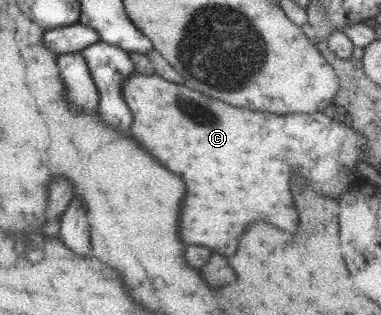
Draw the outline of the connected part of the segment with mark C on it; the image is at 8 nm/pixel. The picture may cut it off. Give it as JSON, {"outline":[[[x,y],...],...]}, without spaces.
{"outline":[[[138,72],[131,73],[121,85],[121,94],[124,103],[128,106],[130,113],[132,114],[133,123],[129,127],[127,134],[135,139],[135,143],[140,143],[144,147],[144,151],[148,151],[164,169],[172,171],[174,175],[182,175],[182,181],[184,181],[184,187],[186,187],[186,193],[184,193],[184,201],[182,201],[182,213],[178,215],[180,223],[178,223],[178,235],[180,235],[180,241],[186,243],[186,245],[198,245],[201,247],[210,247],[214,253],[220,253],[220,255],[232,255],[236,251],[236,239],[238,235],[242,233],[242,229],[252,223],[252,221],[258,221],[262,217],[262,221],[266,223],[272,223],[272,225],[278,225],[278,229],[286,231],[286,233],[294,233],[296,225],[298,225],[298,217],[296,217],[296,211],[294,211],[294,203],[292,203],[292,197],[290,197],[290,191],[288,191],[288,169],[292,165],[292,169],[298,169],[296,173],[302,173],[308,181],[308,185],[314,189],[314,191],[320,191],[328,197],[334,197],[334,199],[340,199],[340,195],[348,193],[348,188],[352,181],[356,178],[354,174],[354,162],[361,160],[361,151],[365,150],[365,138],[363,135],[354,131],[351,127],[336,122],[333,118],[322,114],[322,112],[310,112],[301,114],[269,114],[268,112],[259,112],[252,110],[245,110],[244,108],[230,106],[229,103],[221,102],[214,99],[209,95],[194,91],[184,84],[177,84],[170,80],[164,79],[162,76],[156,74],[139,74]]]}

